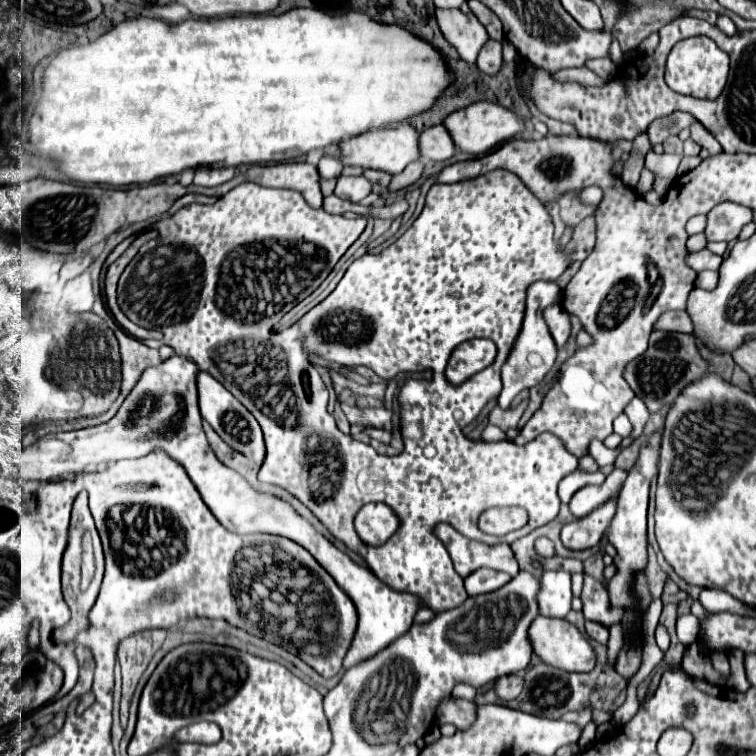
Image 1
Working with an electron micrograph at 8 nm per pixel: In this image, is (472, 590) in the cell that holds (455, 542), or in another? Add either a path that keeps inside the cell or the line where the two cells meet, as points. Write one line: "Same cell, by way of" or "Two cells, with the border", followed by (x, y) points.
Two cells, with the border (464, 579), (480, 568), (491, 568), (497, 572), (505, 572), (505, 574), (509, 574), (512, 578)

